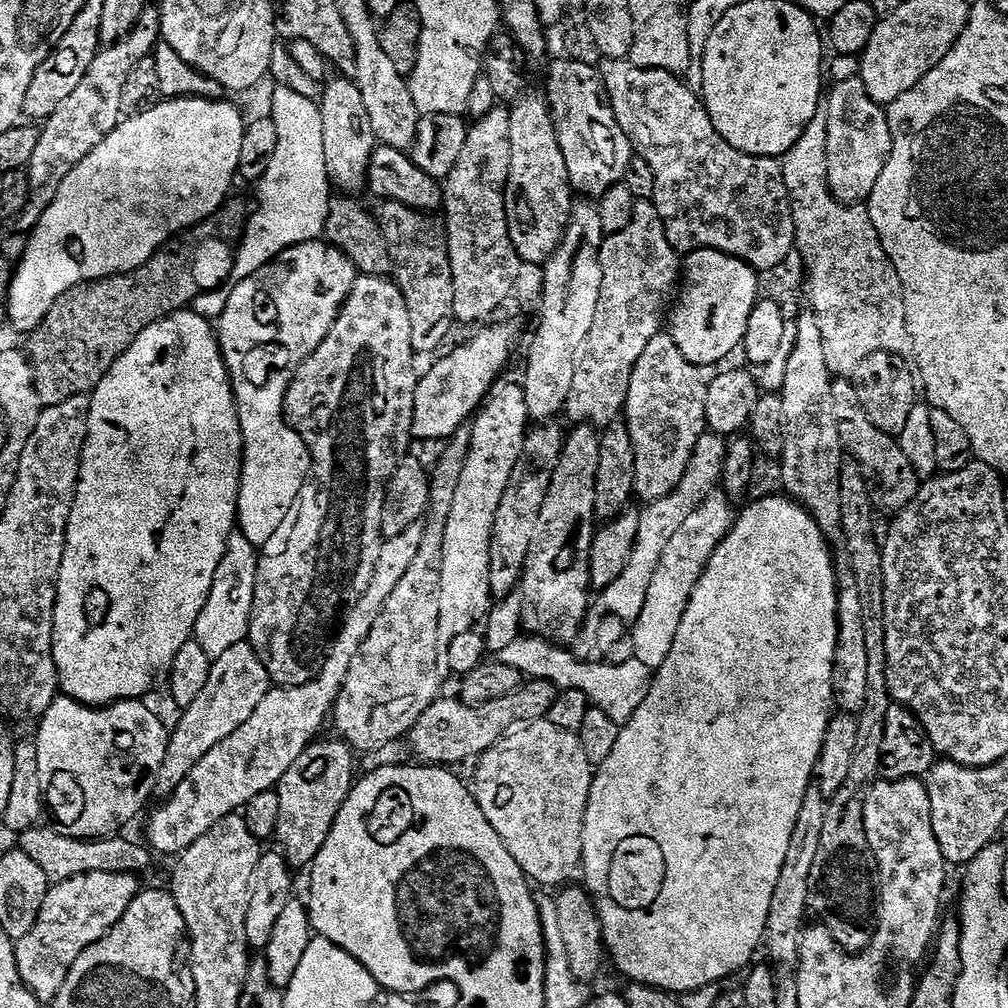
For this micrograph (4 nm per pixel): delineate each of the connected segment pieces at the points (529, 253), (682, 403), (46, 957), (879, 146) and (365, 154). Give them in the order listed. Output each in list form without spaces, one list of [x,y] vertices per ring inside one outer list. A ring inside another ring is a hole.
[[[524,94],[511,105],[510,146],[510,196],[511,199],[513,196],[516,200],[524,200],[524,208],[518,209],[514,212],[514,218],[509,219],[508,236],[525,265],[543,266],[562,242],[574,207],[574,189],[566,170],[566,158],[562,158],[552,111],[549,110],[548,101],[543,95]]]
[[[670,334],[650,338],[642,358],[632,371],[622,419],[628,425],[634,448],[634,489],[641,501],[661,500],[676,489],[686,474],[686,466],[698,446],[698,438],[706,434],[706,394],[708,385],[700,377],[701,369],[691,364],[678,350]]]
[[[131,872],[126,874],[82,874],[49,887],[46,902],[42,902],[42,910],[38,914],[38,922],[30,930],[30,934],[15,941],[18,974],[26,987],[39,998],[41,1005],[48,1006],[55,1001],[66,982],[66,974],[70,974],[70,966],[74,966],[74,962],[78,962],[78,954],[82,954],[82,950],[94,946],[94,942],[101,940],[120,921],[122,914],[126,914],[130,902],[134,902],[134,898],[142,890],[142,884],[136,880],[139,879]]]
[[[859,76],[837,80],[831,85],[832,93],[826,96],[826,158],[828,159],[828,188],[833,198],[849,206],[859,205],[872,195],[874,186],[892,153],[892,131],[888,125],[887,111],[866,94]]]
[[[348,78],[335,79],[329,79],[323,85],[324,97],[318,100],[322,114],[322,146],[326,150],[326,170],[333,189],[340,191],[341,188],[344,194],[360,194],[356,192],[365,191],[368,167],[378,141],[374,126],[370,126],[370,114],[366,114],[366,106],[362,106],[362,94],[358,94],[356,83]]]

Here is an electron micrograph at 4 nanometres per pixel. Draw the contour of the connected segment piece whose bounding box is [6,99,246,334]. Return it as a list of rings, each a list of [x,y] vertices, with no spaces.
[[[227,99],[164,100],[158,106],[154,106],[154,110],[146,110],[146,114],[121,119],[117,128],[102,142],[102,146],[98,146],[90,154],[86,154],[86,158],[82,158],[82,162],[78,162],[78,166],[74,166],[74,170],[70,170],[70,174],[66,174],[66,182],[62,182],[54,202],[41,214],[40,220],[27,237],[24,256],[15,265],[12,273],[6,316],[7,319],[12,319],[12,324],[18,331],[24,332],[23,334],[31,334],[42,322],[42,318],[46,318],[46,314],[50,314],[50,306],[54,306],[54,302],[59,296],[66,294],[66,290],[89,280],[104,280],[107,276],[119,276],[141,268],[142,265],[148,263],[156,251],[163,248],[177,234],[183,233],[195,225],[203,224],[209,216],[224,207],[229,199],[228,191],[232,188],[232,179],[235,181],[240,171],[242,138],[246,127],[246,120],[240,117],[239,110],[228,103]]]

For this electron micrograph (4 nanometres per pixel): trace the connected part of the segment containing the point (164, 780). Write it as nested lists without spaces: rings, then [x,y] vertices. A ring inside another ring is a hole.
[[[245,642],[230,646],[226,654],[217,658],[210,670],[210,678],[206,678],[206,690],[202,690],[202,694],[194,698],[189,708],[183,709],[181,716],[184,717],[177,722],[176,728],[174,724],[171,729],[166,762],[156,783],[156,792],[164,798],[171,796],[172,791],[182,782],[182,778],[186,778],[190,770],[194,770],[194,766],[198,766],[198,762],[202,762],[202,758],[206,758],[210,750],[214,750],[214,746],[230,738],[230,734],[234,734],[238,726],[250,722],[250,714],[258,710],[269,687],[268,671],[262,666],[251,644]]]

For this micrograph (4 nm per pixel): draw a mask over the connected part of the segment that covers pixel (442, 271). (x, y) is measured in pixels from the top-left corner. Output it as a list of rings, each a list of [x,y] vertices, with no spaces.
[[[389,200],[379,205],[378,219],[380,229],[386,238],[386,246],[390,246],[392,259],[392,276],[394,282],[402,290],[402,298],[406,298],[406,310],[410,314],[410,338],[412,350],[417,354],[432,352],[448,336],[454,325],[452,307],[454,306],[454,278],[450,270],[450,254],[448,253],[448,234],[443,223],[436,221],[435,215],[427,212],[415,212],[410,206],[402,206]]]

